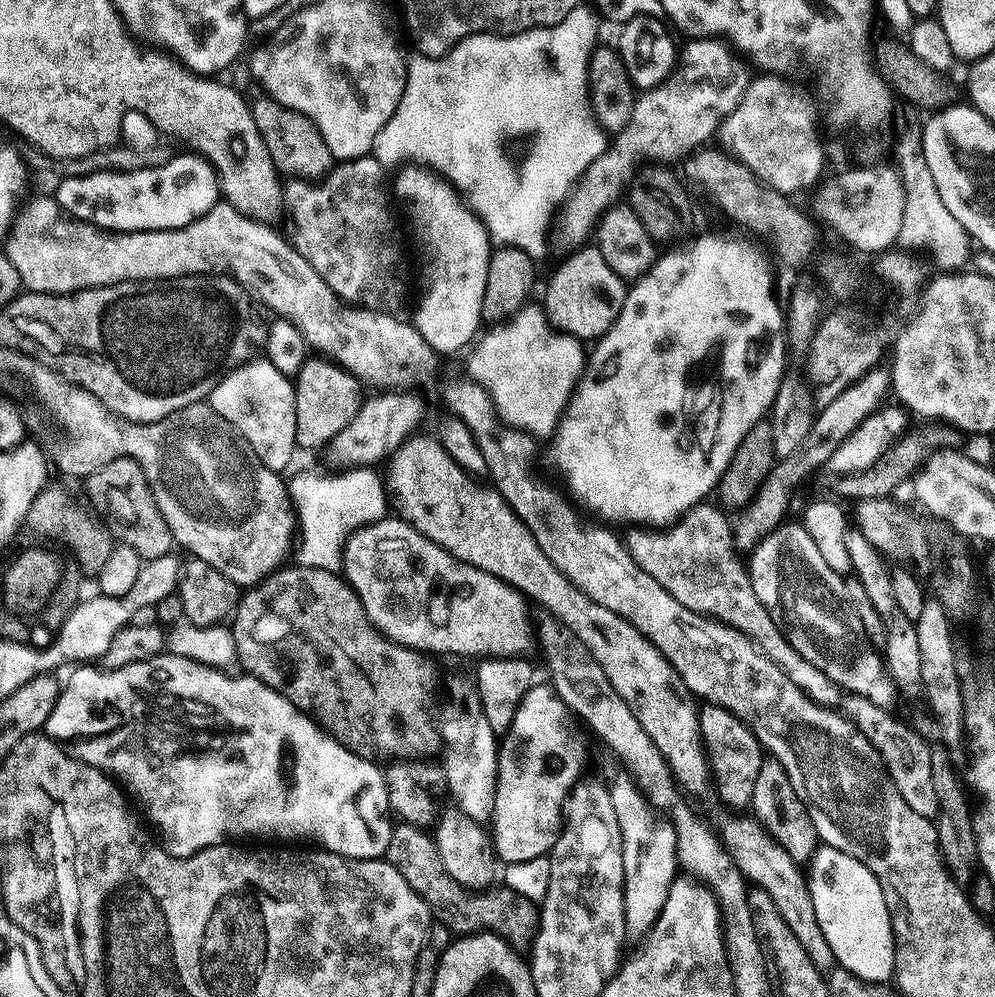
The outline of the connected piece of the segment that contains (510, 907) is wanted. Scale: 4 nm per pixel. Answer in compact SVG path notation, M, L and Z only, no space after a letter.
M397 823L390 834L386 858L427 902L433 917L446 925L453 934L493 932L517 950L527 949L536 937L540 914L533 901L503 886L493 886L487 890L462 886L457 880L450 878L450 874L446 874L435 839L425 829L417 828L415 824Z

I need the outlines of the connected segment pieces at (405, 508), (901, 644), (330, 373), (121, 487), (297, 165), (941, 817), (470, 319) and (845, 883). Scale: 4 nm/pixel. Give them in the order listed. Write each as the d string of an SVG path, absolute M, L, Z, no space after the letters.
M409 438L391 453L387 464L386 495L391 507L396 507L395 515L414 526L426 538L430 538L430 542L454 554L454 558L470 566L478 566L478 570L494 574L499 580L504 580L512 588L523 592L533 605L541 604L542 607L549 608L547 611L589 648L593 660L606 672L610 685L622 696L623 702L630 706L638 722L642 724L642 729L646 730L646 734L653 739L655 746L666 758L668 769L676 777L677 785L689 797L704 796L708 788L710 792L712 769L708 766L708 754L704 751L704 739L700 733L698 700L692 695L686 682L682 682L678 670L670 666L666 657L634 625L626 622L626 618L614 614L614 610L606 610L606 606L598 606L594 598L582 594L578 586L571 584L558 570L558 566L554 566L554 562L550 562L546 554L542 554L542 546L534 542L534 536L530 534L530 530L526 530L524 523L502 498L502 494L492 486L483 488L480 485L483 483L477 482L466 470L462 470L462 466L458 466L458 462L454 462L454 458L450 458L450 454L440 445L439 439Z
M856 526L849 527L846 534L846 550L850 550L852 572L862 582L870 602L874 605L874 610L878 610L884 623L882 643L885 644L885 648L882 648L882 655L896 684L896 691L903 699L905 696L908 700L920 700L924 695L924 686L921 671L922 655L918 648L918 630L915 620L906 618L906 614L902 614L902 606L898 606L896 587L892 581L893 569L888 569L889 561L866 540L865 535Z
M327 358L305 359L304 365L296 371L294 387L296 389L294 430L297 449L323 449L338 433L346 430L346 426L350 426L350 422L354 422L354 418L360 412L362 403L360 381L345 368Z
M116 456L114 462L103 464L87 477L86 484L93 498L104 504L104 512L108 515L106 527L112 533L113 541L131 546L144 562L162 558L173 551L170 526L166 526L166 518L162 518L146 482L146 474L136 460L129 456Z
M261 95L261 100L251 101L254 122L258 126L258 134L262 134L262 142L266 142L266 150L270 150L270 158L281 173L292 178L317 181L328 175L334 167L330 154L330 146L318 134L314 122L286 106L282 106L273 96Z
M943 746L931 747L931 769L933 771L934 792L940 801L936 815L936 833L939 836L939 848L943 854L944 864L957 883L966 884L975 877L979 867L977 858L977 838L973 830L973 813L966 800L966 788L957 776L957 769L952 765L949 752Z
M422 166L403 167L398 175L400 177L396 180L396 188L394 184L394 196L404 203L408 220L412 223L412 232L416 235L416 244L424 255L424 289L416 304L414 323L418 334L426 338L426 342L436 353L441 357L448 356L451 352L462 351L473 339L472 344L478 336L476 331L482 328L482 294L486 294L494 245L480 217L445 177Z
M827 846L816 849L807 865L806 875L810 898L814 902L814 914L818 914L818 926L822 926L826 942L830 942L833 961L863 980L891 981L896 971L896 936L892 933L890 900L878 877L866 865L858 862L858 858L850 858L850 854L842 854L842 850Z

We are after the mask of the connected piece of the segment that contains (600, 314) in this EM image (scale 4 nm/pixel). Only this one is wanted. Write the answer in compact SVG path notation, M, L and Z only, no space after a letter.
M582 246L565 256L568 257L553 270L552 277L544 288L543 312L558 332L574 336L581 342L595 342L606 334L606 330L610 330L610 326L618 318L628 293L626 281L618 274L614 274L614 270L610 270L606 258L602 258L602 254L595 246Z

